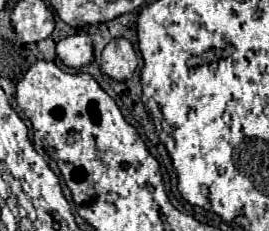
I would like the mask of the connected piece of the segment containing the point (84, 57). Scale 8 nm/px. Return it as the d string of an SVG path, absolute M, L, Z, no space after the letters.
M87 34L67 36L56 45L57 56L69 68L83 68L91 64L93 58L93 44Z

